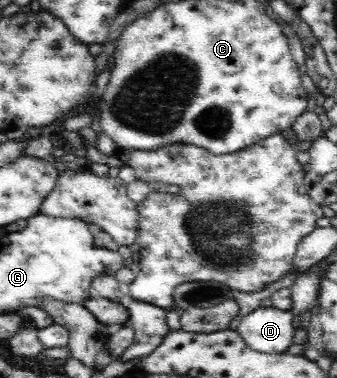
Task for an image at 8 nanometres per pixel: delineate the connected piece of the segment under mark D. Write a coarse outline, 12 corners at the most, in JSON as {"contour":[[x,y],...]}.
{"contour":[[259,307],[236,332],[259,353],[283,353],[295,332],[291,311]]}

